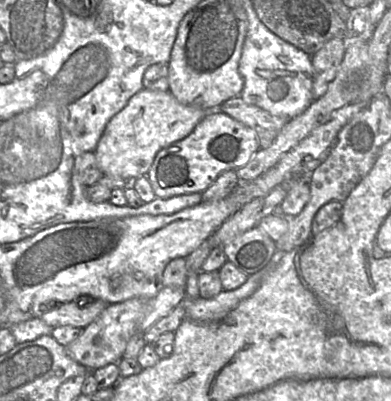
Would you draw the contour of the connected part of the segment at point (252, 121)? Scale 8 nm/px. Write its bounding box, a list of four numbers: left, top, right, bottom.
[219,96,288,149]

